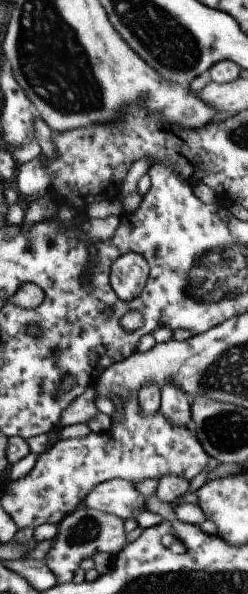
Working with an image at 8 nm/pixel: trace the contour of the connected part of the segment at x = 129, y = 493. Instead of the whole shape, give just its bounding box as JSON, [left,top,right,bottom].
[85,478,165,529]

